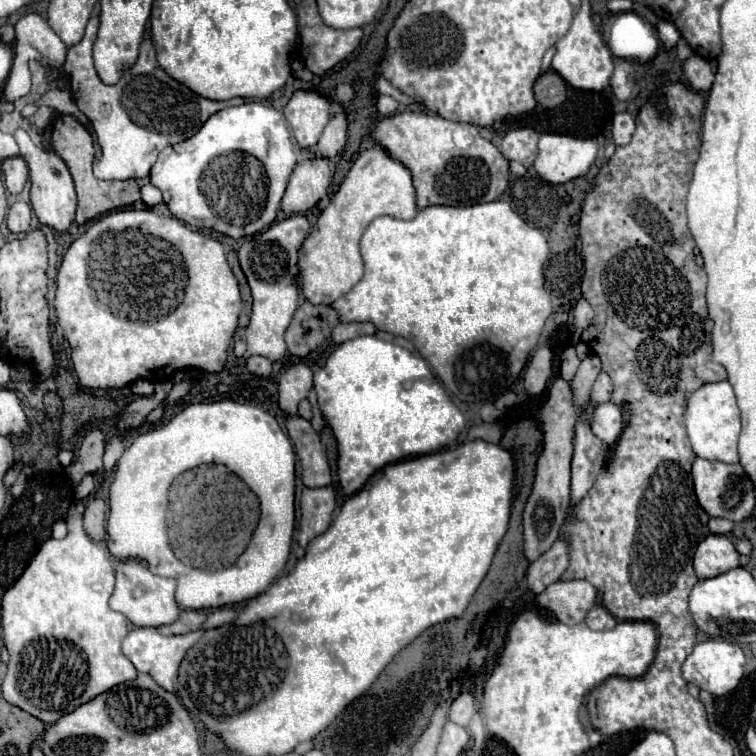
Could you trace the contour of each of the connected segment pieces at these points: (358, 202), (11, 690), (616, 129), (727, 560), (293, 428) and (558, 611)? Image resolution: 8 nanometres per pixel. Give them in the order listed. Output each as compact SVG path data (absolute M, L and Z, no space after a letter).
M375 146L359 154L329 206L319 214L305 244L299 252L299 272L295 286L311 304L333 304L339 296L349 292L363 276L363 258L359 254L359 240L369 222L377 216L393 216L411 220L417 214L415 192L409 170L387 156L383 148Z
M77 502L71 506L67 516L69 534L63 540L47 540L29 562L21 578L5 592L1 602L3 642L11 656L7 676L1 686L3 696L9 700L9 704L19 706L49 726L61 716L91 702L95 696L137 676L135 666L121 652L121 642L129 632L129 622L121 612L113 612L109 608L109 598L115 590L115 568L111 556L85 534L81 516L83 502Z
M619 112L613 116L613 142L617 146L629 144L633 130L635 130L635 122L627 112Z
M709 534L693 556L693 568L697 578L713 578L739 566L739 554L729 536Z
M293 418L287 422L289 438L295 446L295 454L301 462L301 480L309 488L331 486L331 470L319 440L319 434L303 418Z
M559 580L537 596L537 604L551 610L563 624L575 626L597 604L597 588L587 580Z

